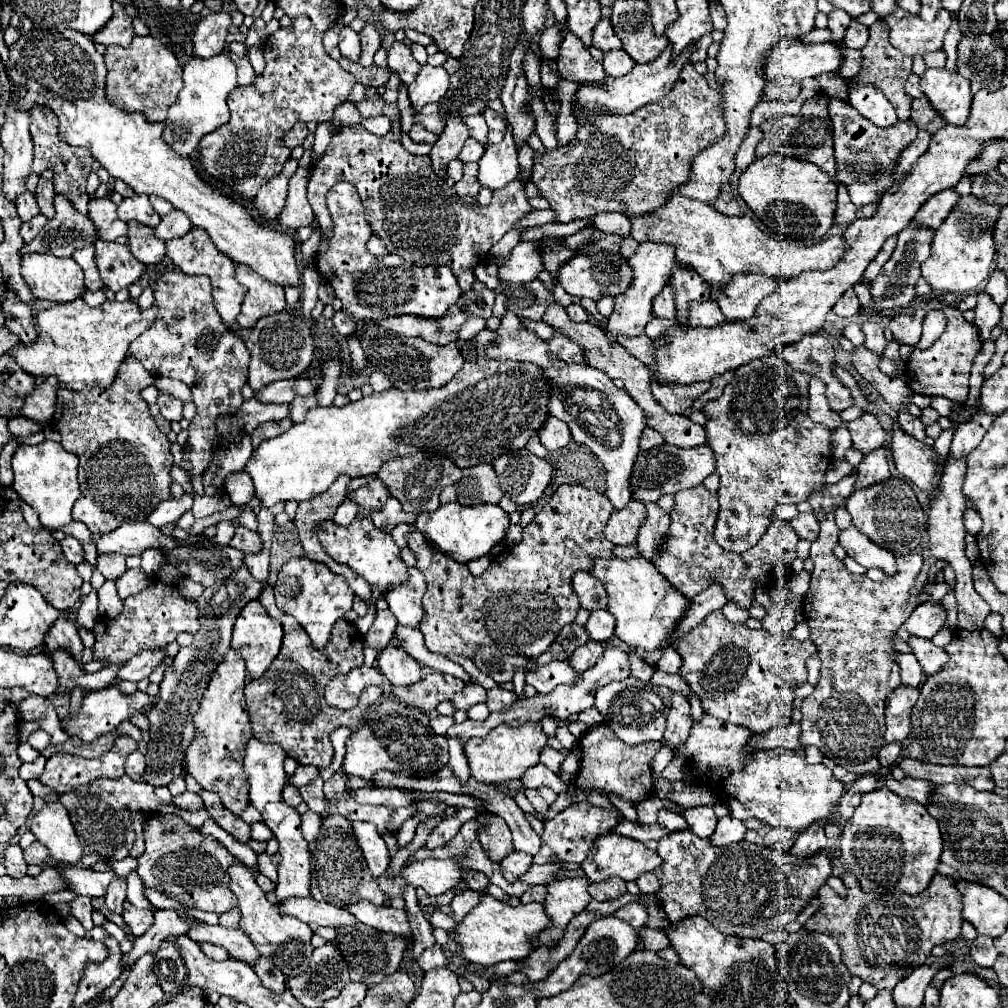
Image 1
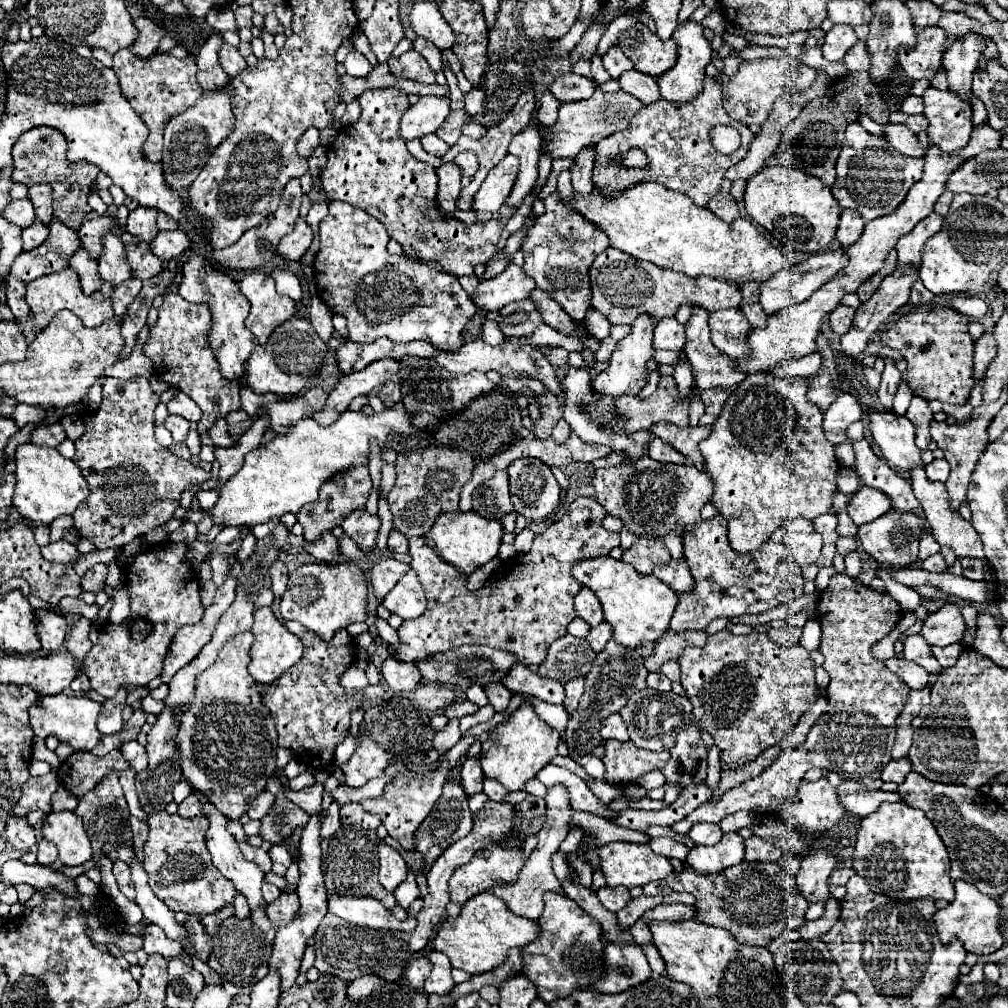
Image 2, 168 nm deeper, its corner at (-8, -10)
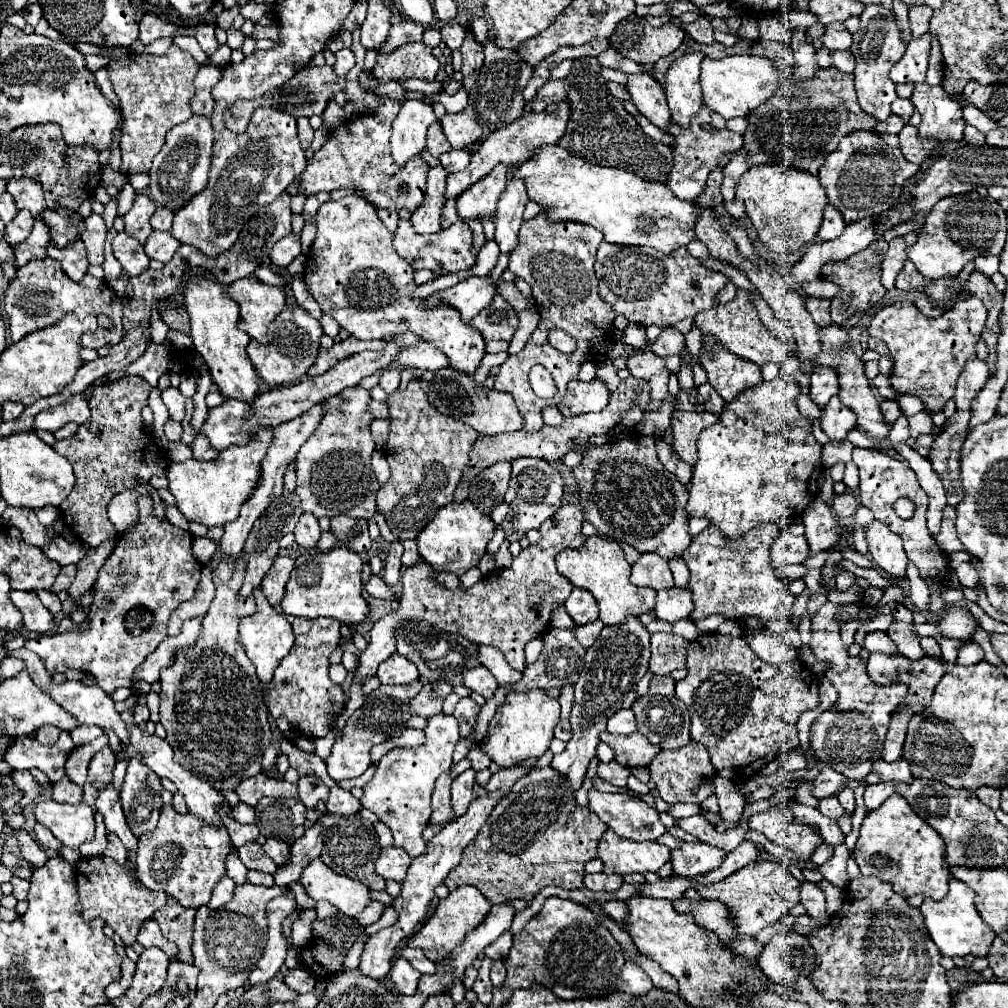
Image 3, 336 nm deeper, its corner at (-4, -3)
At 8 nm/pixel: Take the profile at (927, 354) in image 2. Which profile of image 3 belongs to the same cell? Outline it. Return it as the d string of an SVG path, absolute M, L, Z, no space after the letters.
M976 297L962 299L960 303L956 303L956 307L952 311L946 311L942 317L936 317L936 319L922 315L910 301L896 301L896 303L882 307L872 317L868 333L870 333L870 337L882 339L890 349L890 355L894 359L894 369L890 375L892 389L896 389L902 395L918 397L924 403L924 409L928 413L938 413L938 411L942 411L944 403L948 399L952 399L952 395L956 391L956 379L960 377L966 361L976 357L976 343L980 339L984 321L986 321L986 307Z

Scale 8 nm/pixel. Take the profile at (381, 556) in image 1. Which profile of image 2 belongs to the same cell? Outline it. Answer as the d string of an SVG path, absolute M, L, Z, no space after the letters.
M324 532L320 540L316 542L306 542L306 552L310 552L314 558L328 562L328 564L338 564L342 560L342 552L338 546L338 538L332 536L332 532Z

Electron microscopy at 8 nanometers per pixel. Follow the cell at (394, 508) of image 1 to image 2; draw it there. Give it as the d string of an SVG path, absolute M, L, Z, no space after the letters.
M394 528L390 530L390 536L388 536L388 550L392 552L406 552L408 550L408 540L406 536L398 534Z

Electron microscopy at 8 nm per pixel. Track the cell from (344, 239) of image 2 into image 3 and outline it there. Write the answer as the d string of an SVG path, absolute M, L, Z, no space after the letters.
M346 195L338 201L330 199L320 205L316 219L318 219L318 235L306 259L304 283L326 315L336 319L342 329L346 329L352 337L362 339L362 341L384 339L388 335L396 335L396 331L412 331L424 337L424 341L432 343L436 349L440 349L448 357L448 367L466 375L476 373L476 369L480 367L480 361L486 355L482 335L478 331L472 331L470 325L462 323L460 313L456 309L448 305L440 305L440 307L434 307L432 311L424 311L426 301L412 299L412 293L416 289L416 283L412 281L414 271L408 269L408 263L404 263L400 255L396 255L392 247L394 235L378 219L376 209L368 201L364 201L358 195Z

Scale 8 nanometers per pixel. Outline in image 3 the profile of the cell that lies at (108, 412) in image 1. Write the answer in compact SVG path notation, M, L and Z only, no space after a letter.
M124 377L120 381L114 381L110 385L102 385L102 387L94 387L88 403L90 403L90 421L80 425L78 431L62 441L56 441L52 445L54 451L58 451L62 457L66 457L72 463L74 469L74 489L68 495L68 499L64 503L60 503L60 513L64 523L68 525L68 529L84 543L88 543L90 547L98 547L102 541L110 539L116 535L114 525L108 519L106 507L110 503L110 499L124 491L124 489L132 489L140 483L148 483L152 475L164 475L168 469L168 463L158 459L158 451L160 447L154 443L154 437L142 427L142 417L140 417L140 409L144 405L148 405L148 393L150 393L150 385L142 379L142 377Z

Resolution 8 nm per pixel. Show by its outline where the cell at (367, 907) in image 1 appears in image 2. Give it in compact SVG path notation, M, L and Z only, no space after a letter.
M330 896L328 898L328 912L340 916L342 920L346 920L350 924L366 926L366 928L400 930L400 932L412 932L416 928L416 918L408 916L406 920L400 922L374 898Z

